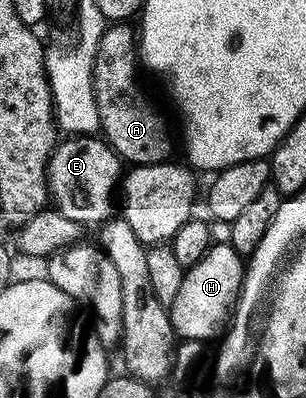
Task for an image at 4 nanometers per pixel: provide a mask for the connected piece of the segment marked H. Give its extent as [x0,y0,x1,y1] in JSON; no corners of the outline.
[171,243,246,341]

